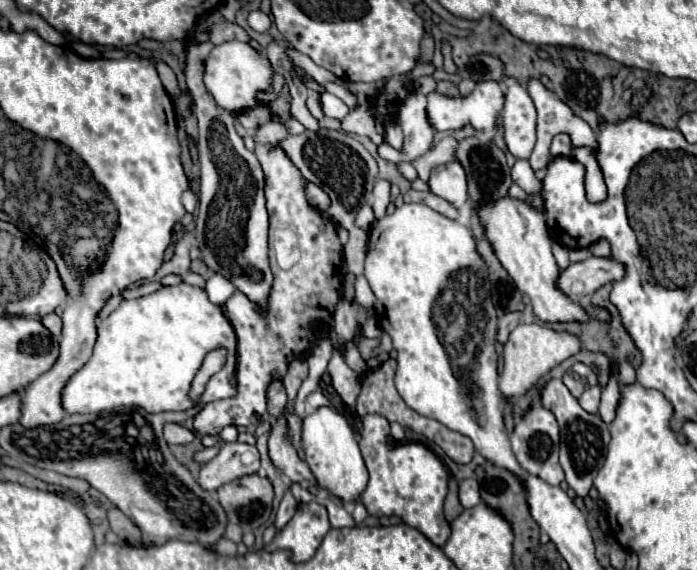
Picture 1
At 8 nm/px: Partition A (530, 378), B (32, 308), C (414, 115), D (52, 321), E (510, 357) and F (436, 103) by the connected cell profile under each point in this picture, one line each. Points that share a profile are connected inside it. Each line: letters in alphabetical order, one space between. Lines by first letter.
A E
B
C
D
F

